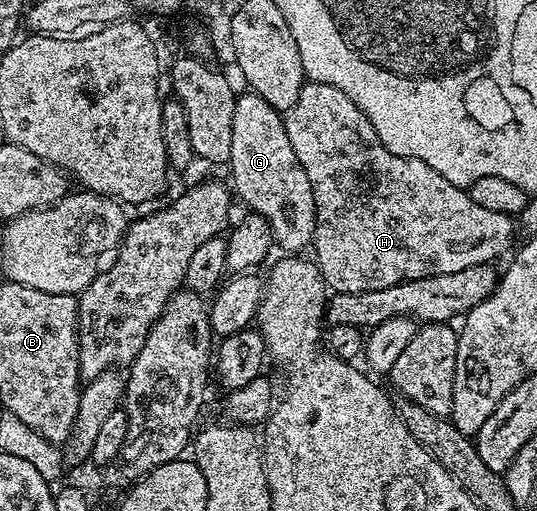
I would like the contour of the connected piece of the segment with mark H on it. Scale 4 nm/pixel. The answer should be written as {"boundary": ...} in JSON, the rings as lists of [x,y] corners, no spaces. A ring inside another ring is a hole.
{"boundary":[[[312,80],[303,84],[300,98],[296,98],[296,106],[292,106],[284,113],[284,119],[288,130],[288,142],[292,142],[292,150],[296,150],[296,158],[300,158],[300,166],[304,166],[304,174],[308,174],[308,182],[312,182],[315,210],[312,259],[320,270],[322,281],[326,283],[331,293],[360,294],[368,290],[384,290],[388,286],[396,286],[400,282],[408,282],[416,278],[428,278],[436,274],[456,274],[456,270],[468,270],[468,266],[497,261],[497,256],[511,251],[510,243],[514,240],[514,232],[516,233],[516,224],[511,217],[496,214],[492,210],[484,210],[484,206],[476,206],[476,202],[472,202],[465,187],[448,182],[448,178],[432,170],[428,162],[420,162],[411,156],[392,154],[392,150],[382,145],[372,122],[368,122],[368,118],[356,106],[356,102],[348,98],[346,90],[336,90],[334,83],[322,84],[319,80]]]}

